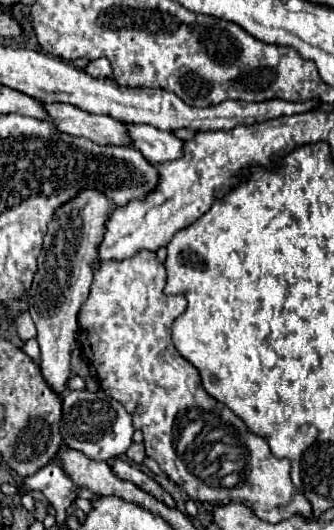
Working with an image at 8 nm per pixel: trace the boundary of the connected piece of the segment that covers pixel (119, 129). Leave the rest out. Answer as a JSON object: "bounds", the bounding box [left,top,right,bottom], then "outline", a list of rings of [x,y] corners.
{"bounds":[43,103,129,145],"outline":[[[43,103],[49,123],[59,131],[91,139],[97,145],[129,145],[125,123],[109,117],[81,111],[67,103]]]}

